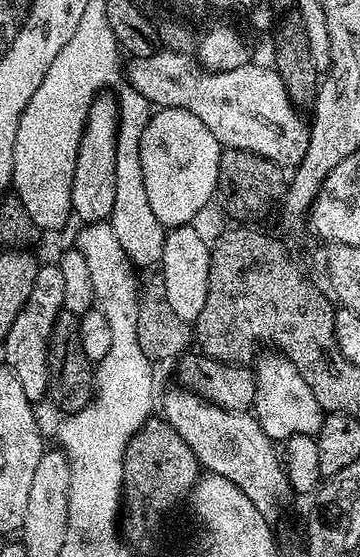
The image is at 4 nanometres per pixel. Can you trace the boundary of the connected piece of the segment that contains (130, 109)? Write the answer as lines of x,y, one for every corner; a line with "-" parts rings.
121,86
120,94
118,93
120,124
116,132
116,195
110,221
132,265
137,268
152,268
161,261
166,235
166,227
156,219
150,208
142,176
142,132
146,132
146,124
152,119
154,110
133,86

